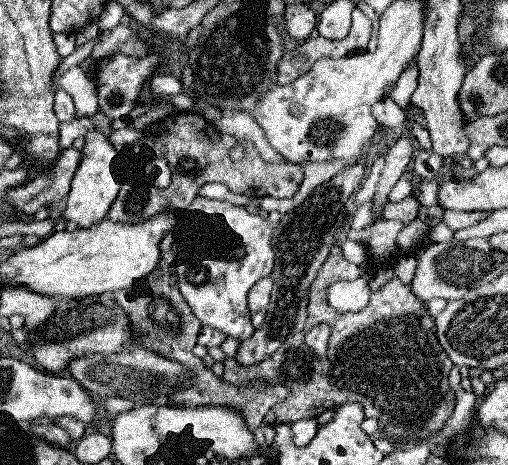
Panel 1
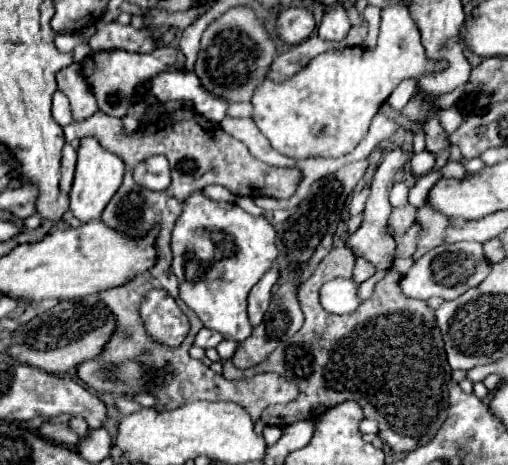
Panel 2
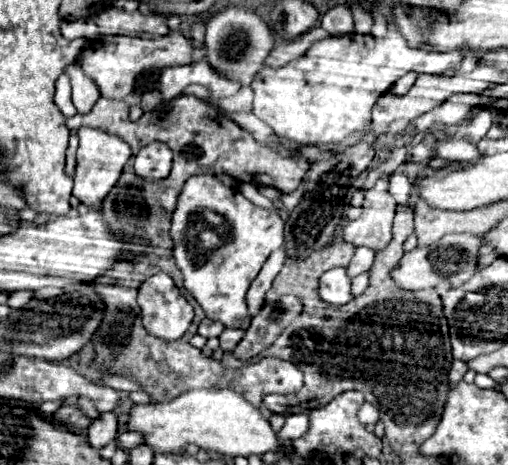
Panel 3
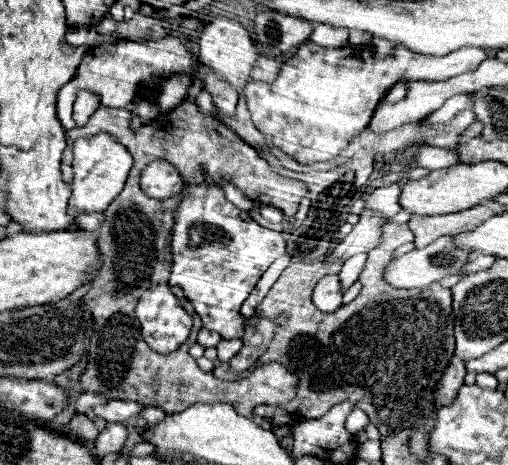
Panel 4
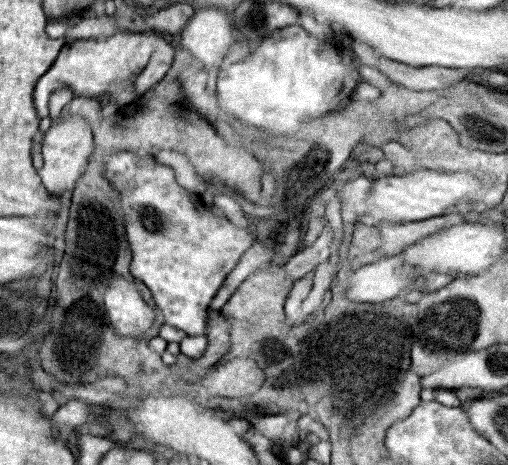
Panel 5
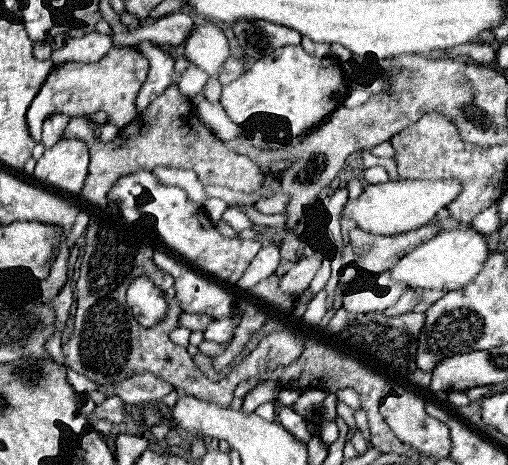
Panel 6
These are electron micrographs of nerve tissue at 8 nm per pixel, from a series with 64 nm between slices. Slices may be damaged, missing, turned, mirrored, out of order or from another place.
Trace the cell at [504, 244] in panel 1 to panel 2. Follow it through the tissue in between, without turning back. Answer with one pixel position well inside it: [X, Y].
[495, 254]

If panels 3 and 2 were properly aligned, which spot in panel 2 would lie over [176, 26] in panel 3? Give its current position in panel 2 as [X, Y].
[171, 38]

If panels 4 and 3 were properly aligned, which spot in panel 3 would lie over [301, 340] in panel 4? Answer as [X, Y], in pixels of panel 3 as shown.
[308, 332]

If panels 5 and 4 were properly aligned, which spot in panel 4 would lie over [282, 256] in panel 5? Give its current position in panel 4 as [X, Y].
[312, 257]

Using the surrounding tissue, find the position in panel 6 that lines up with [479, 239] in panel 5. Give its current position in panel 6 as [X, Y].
[473, 245]

